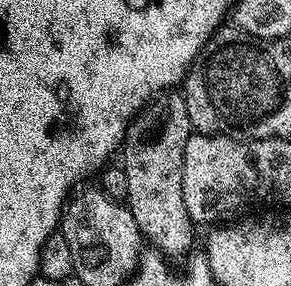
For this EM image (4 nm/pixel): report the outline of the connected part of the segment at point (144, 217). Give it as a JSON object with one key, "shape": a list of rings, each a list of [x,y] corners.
{"shape":[[[168,90],[154,97],[128,124],[121,148],[121,167],[129,182],[125,203],[143,233],[144,241],[151,243],[152,240],[158,251],[172,257],[190,253],[197,232],[196,225],[189,218],[189,210],[185,210],[185,194],[181,194],[183,151],[185,142],[189,142],[192,135],[185,98],[178,91]]]}

